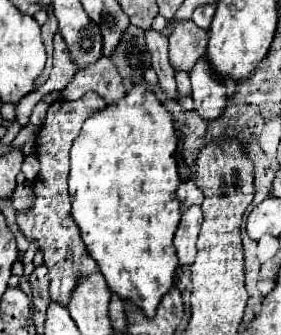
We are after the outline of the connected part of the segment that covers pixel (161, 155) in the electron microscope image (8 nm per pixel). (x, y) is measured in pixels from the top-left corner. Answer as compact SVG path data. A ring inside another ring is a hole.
M141 84L133 86L119 102L85 120L71 148L69 196L73 200L73 220L81 230L83 244L105 276L109 292L141 308L147 318L155 316L161 298L173 288L179 268L173 248L173 236L181 218L181 204L175 194L181 184L175 150L177 134L171 114L159 104L155 94L147 92Z

